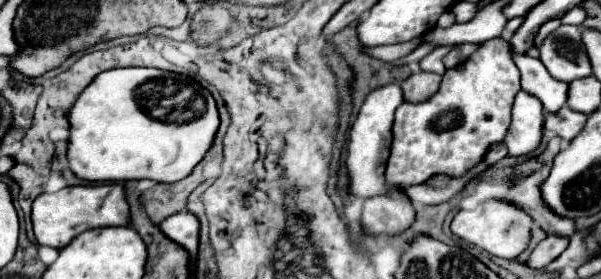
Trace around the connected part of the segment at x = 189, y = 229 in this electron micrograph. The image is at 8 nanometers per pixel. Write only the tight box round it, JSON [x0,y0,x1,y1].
[160,210,200,262]

